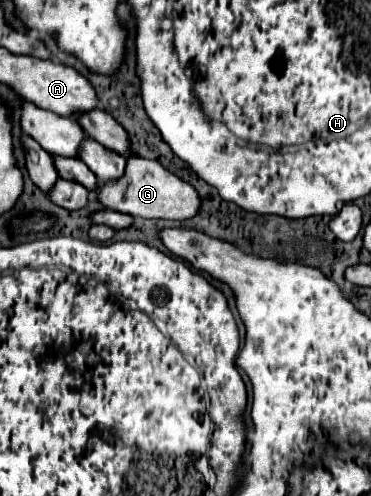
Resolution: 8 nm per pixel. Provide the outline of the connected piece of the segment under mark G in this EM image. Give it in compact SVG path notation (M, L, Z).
M130 157L122 179L100 185L98 201L102 205L106 205L108 209L116 209L116 211L128 213L132 217L186 221L198 213L202 197L190 183L186 183L180 177L176 177L174 173L166 171L160 163L142 159L142 157Z

